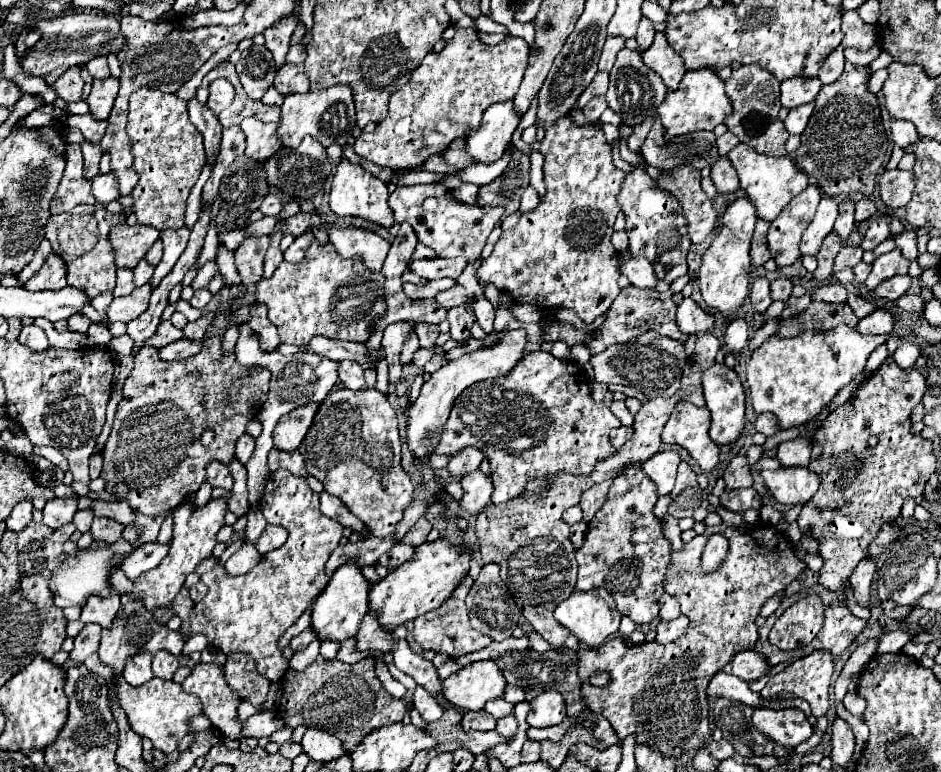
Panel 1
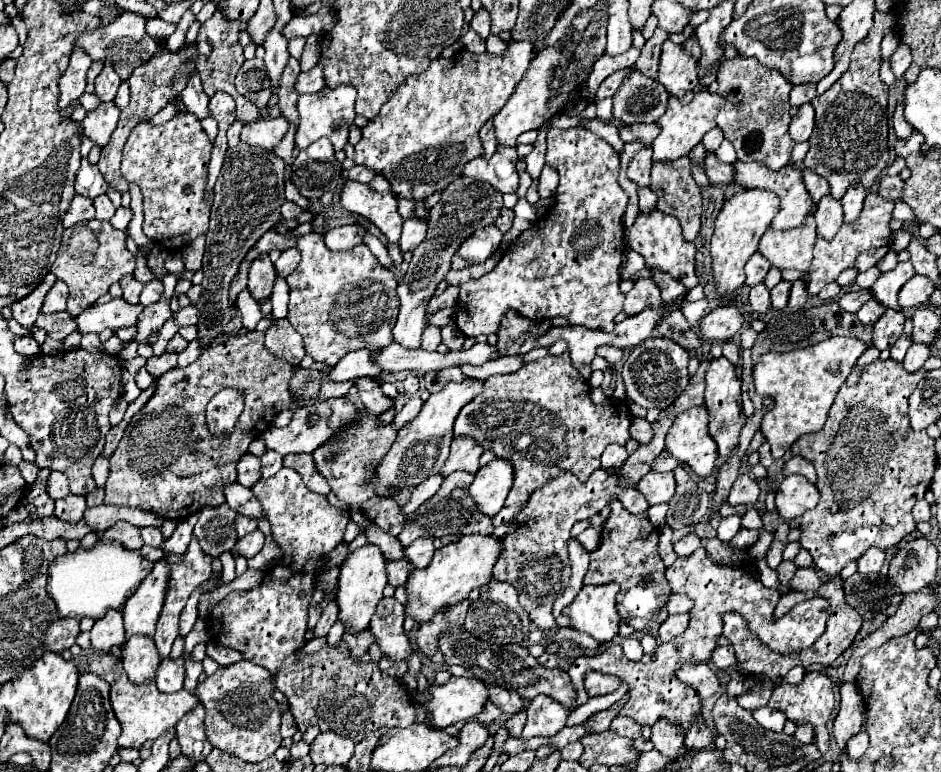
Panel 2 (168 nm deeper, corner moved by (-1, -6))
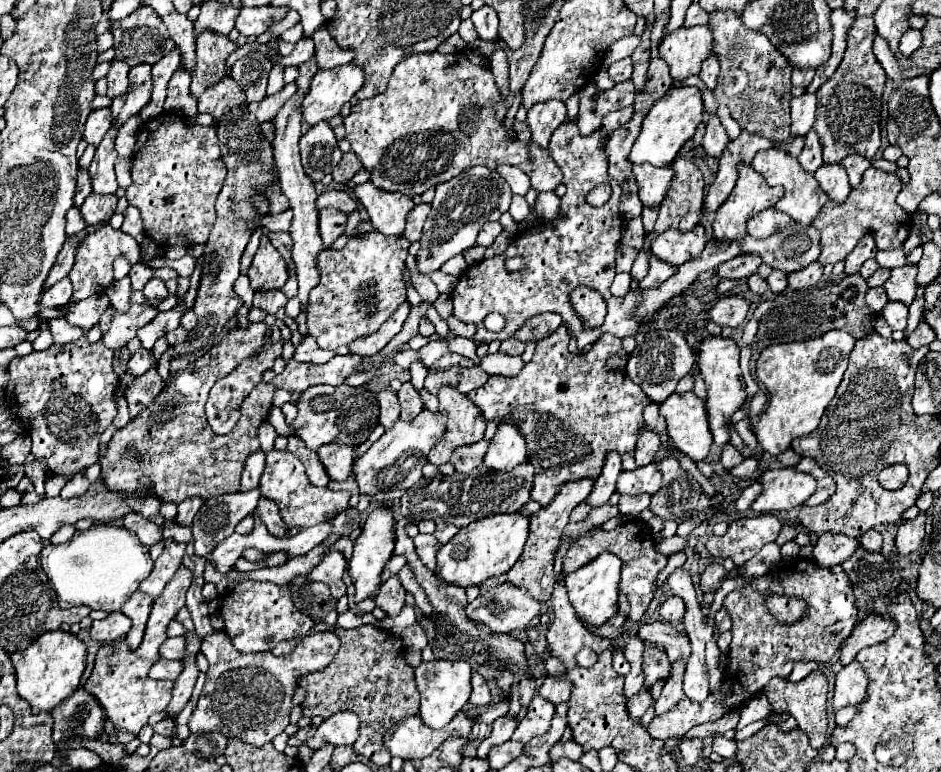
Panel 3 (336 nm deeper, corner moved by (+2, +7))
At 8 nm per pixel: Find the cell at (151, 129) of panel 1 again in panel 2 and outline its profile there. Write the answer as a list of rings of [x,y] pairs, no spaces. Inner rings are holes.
[[[180,113],[172,117],[164,125],[150,125],[148,121],[138,123],[134,131],[130,133],[130,139],[124,147],[122,155],[122,177],[126,181],[138,183],[142,189],[142,201],[144,201],[144,233],[156,241],[162,247],[168,247],[170,251],[180,251],[186,245],[190,245],[196,237],[206,235],[208,231],[208,217],[210,217],[210,205],[212,199],[206,199],[206,177],[208,177],[208,163],[210,163],[210,151],[212,143],[204,129],[200,127],[200,121],[196,115]]]

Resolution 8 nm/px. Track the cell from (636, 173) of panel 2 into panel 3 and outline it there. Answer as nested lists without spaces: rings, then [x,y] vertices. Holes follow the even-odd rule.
[[[633,164],[633,174],[637,178],[641,202],[645,206],[659,206],[673,178],[673,170],[667,166],[655,168],[651,164]]]

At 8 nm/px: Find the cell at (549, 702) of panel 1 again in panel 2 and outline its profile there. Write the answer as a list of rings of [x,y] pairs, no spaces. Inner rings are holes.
[[[540,695],[532,699],[532,703],[528,705],[528,719],[522,739],[554,737],[566,725],[568,715],[570,711],[566,707],[560,707],[560,703],[552,697]]]

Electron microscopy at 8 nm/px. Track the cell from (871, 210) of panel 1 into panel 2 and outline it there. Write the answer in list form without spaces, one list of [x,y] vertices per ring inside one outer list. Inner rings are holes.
[[[870,191],[866,195],[864,201],[864,209],[860,213],[860,217],[856,219],[856,223],[844,223],[838,233],[828,241],[828,239],[818,239],[814,245],[814,259],[808,267],[808,291],[810,295],[818,295],[818,291],[836,281],[836,277],[854,265],[856,257],[862,251],[868,251],[872,247],[884,247],[890,243],[892,237],[892,229],[890,229],[890,221],[892,221],[892,211],[894,211],[894,201],[892,199],[884,199],[878,191]]]

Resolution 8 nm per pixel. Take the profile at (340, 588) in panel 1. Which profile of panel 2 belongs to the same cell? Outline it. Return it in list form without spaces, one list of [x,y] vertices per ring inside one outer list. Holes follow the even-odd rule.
[[[368,543],[356,551],[352,551],[346,561],[340,567],[340,577],[338,577],[338,593],[336,593],[336,601],[340,605],[340,615],[338,619],[344,623],[344,627],[352,633],[358,633],[362,629],[368,627],[370,617],[376,611],[378,601],[384,597],[382,591],[388,585],[388,573],[386,573],[386,559],[382,555],[382,551]]]

